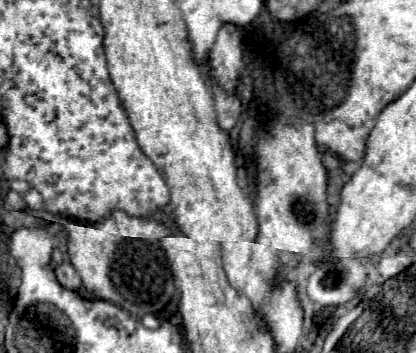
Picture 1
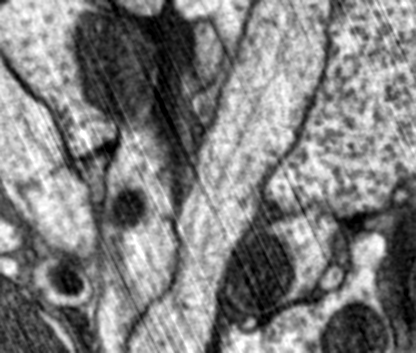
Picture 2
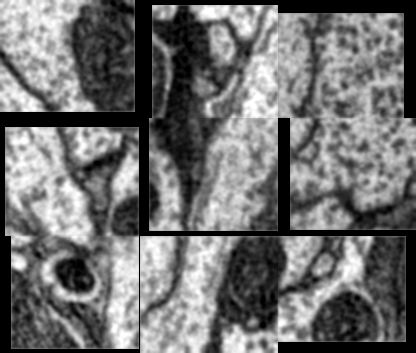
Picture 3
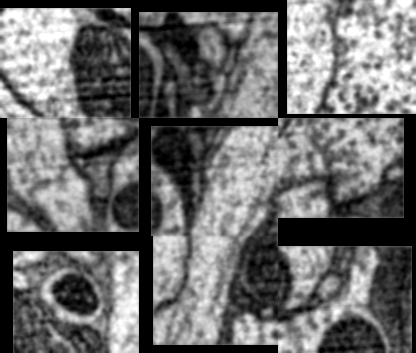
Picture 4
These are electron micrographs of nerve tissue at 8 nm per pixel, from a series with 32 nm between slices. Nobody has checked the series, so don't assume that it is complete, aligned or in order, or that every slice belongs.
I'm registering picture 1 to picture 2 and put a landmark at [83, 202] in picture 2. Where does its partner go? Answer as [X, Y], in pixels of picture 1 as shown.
[348, 204]

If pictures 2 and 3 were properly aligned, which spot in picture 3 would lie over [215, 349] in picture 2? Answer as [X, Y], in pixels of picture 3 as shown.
[216, 350]

